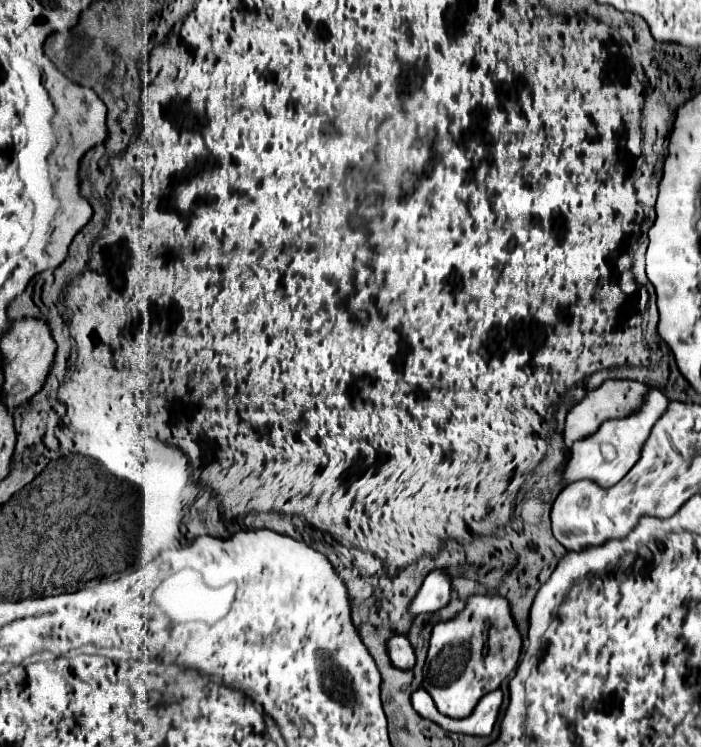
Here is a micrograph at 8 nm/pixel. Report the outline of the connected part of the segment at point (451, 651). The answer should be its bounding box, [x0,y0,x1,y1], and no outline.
[424,595,522,719]

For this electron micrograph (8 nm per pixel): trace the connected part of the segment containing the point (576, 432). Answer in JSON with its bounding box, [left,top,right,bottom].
[562,381,648,449]

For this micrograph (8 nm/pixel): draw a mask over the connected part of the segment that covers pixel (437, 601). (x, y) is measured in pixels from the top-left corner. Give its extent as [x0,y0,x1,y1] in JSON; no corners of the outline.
[410,569,452,615]

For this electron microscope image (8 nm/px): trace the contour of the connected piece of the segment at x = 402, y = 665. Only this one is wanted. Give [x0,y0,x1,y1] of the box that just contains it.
[388,635,416,669]

